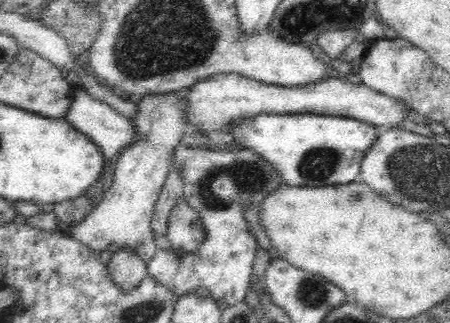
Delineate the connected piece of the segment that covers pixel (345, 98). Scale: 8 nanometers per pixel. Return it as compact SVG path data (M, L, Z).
M219 73L193 83L183 89L183 93L188 104L186 121L201 126L197 130L205 134L211 134L213 130L227 130L231 122L238 122L241 118L255 118L264 113L312 113L355 118L384 129L411 125L406 116L409 107L405 103L380 94L363 83L353 84L341 77L327 77L308 85L284 87L262 83L237 73Z

